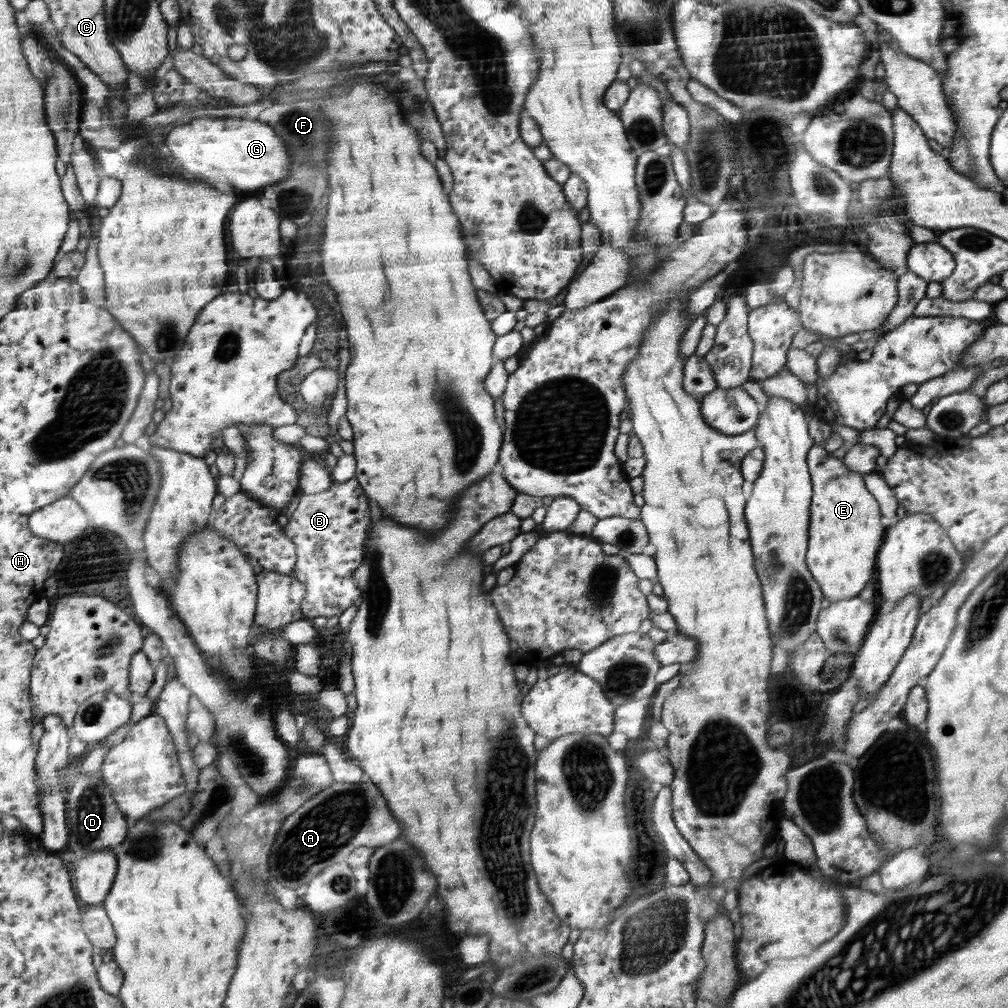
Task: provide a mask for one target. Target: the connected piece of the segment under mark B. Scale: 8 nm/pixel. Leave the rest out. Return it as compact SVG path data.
M352 477L342 484L333 482L328 490L318 494L302 494L300 503L290 519L284 519L288 524L285 535L290 537L298 550L298 562L295 566L295 578L302 581L307 588L307 596L301 604L304 617L313 620L316 617L340 616L354 601L361 596L361 588L355 580L355 571L364 560L364 543L369 538L372 527L367 494L362 486Z

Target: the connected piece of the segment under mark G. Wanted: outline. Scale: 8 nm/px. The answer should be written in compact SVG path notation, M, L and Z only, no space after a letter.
M204 117L191 123L176 123L168 138L168 147L174 160L184 164L190 174L200 178L220 178L226 176L228 182L242 190L256 190L264 184L274 184L284 180L292 169L284 141L271 125L259 120L235 117Z

